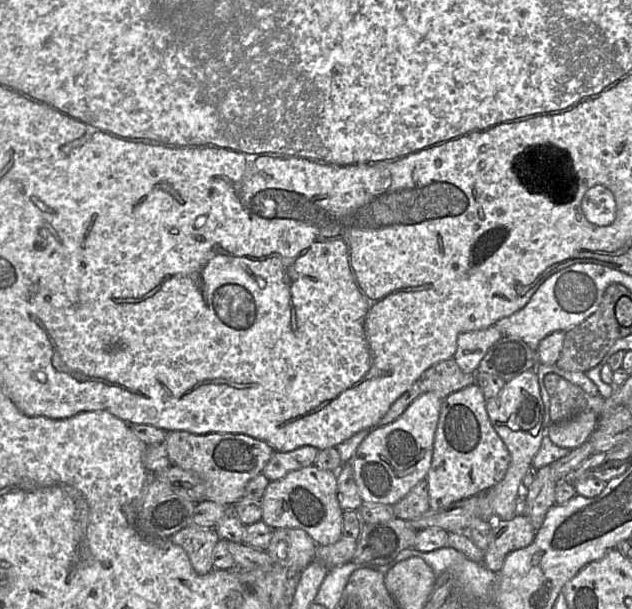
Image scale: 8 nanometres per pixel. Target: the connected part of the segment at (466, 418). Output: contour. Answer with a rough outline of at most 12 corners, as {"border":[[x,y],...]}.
{"border":[[474,383],[443,399],[432,510],[483,493],[511,456]]}

